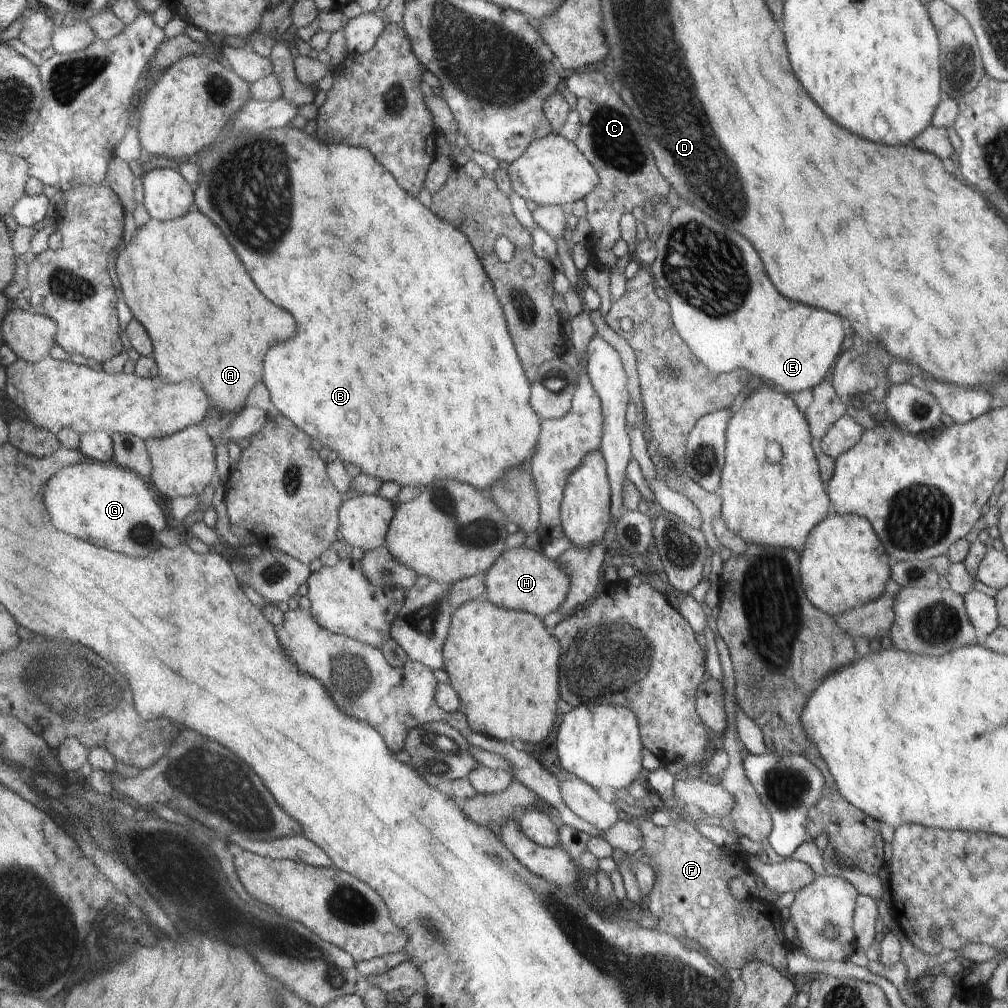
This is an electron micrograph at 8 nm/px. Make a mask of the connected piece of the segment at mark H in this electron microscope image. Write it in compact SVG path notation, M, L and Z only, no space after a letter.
M525 546L508 549L496 559L495 564L485 575L485 600L490 604L510 609L532 613L541 619L550 612L559 610L567 598L571 583L554 559L548 559L543 552L537 552Z

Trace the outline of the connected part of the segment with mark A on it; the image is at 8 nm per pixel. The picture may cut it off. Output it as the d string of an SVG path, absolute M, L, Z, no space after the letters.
M194 210L190 212L188 216L184 216L184 220L174 220L174 222L158 222L158 220L152 220L150 224L146 224L144 228L137 228L137 234L127 243L126 250L119 254L116 263L116 272L121 282L121 287L125 296L125 301L131 309L134 317L148 328L148 332L152 334L154 338L154 344L156 344L156 360L160 364L160 376L170 382L170 384L176 384L176 382L186 382L190 378L200 378L204 382L204 388L208 392L208 396L214 400L216 408L220 408L222 412L228 412L228 414L236 414L244 408L244 402L246 402L246 396L248 392L254 388L254 384L258 384L262 380L262 362L264 362L264 356L268 352L268 348L272 348L274 344L278 342L284 342L284 340L292 340L294 334L296 334L296 322L292 318L290 312L274 306L272 302L268 302L262 292L254 286L254 282L250 280L246 268L244 268L244 262L242 258L238 256L238 252L234 250L234 246L230 244L230 240L226 238L226 234L214 224L214 220L210 220L202 210Z

